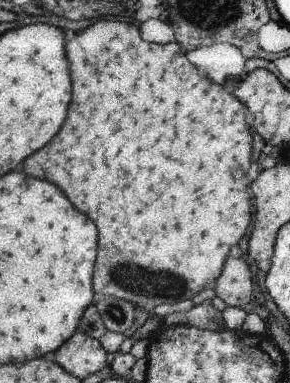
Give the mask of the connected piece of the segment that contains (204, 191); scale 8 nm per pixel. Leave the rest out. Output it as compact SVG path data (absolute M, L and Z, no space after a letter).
M126 23L88 25L64 43L64 55L72 85L66 119L46 147L24 159L24 173L54 183L96 225L98 247L92 271L96 295L122 299L146 313L154 305L190 301L208 279L216 281L230 245L238 243L250 221L244 177L250 133L240 121L240 103L220 85L202 79L176 43L148 47Z

